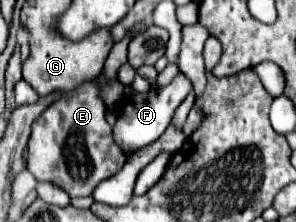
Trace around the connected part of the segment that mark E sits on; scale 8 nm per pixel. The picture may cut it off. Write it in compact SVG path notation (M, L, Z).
M147 20L135 24L125 34L125 38L111 48L103 74L97 80L81 84L79 88L69 92L69 96L61 96L33 122L27 168L37 180L53 182L71 198L89 196L101 180L111 177L122 168L126 157L113 140L112 127L105 118L105 104L99 98L99 84L109 78L117 78L117 68L127 62L127 44L147 28Z

